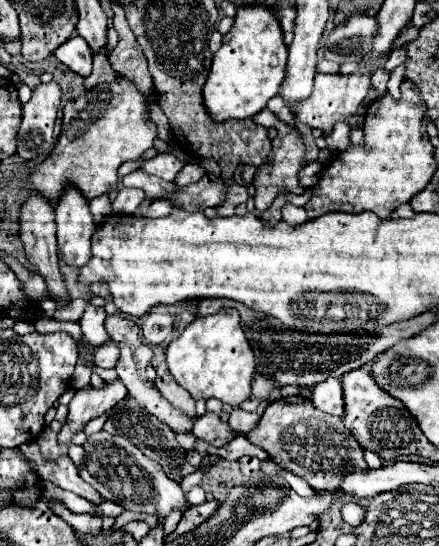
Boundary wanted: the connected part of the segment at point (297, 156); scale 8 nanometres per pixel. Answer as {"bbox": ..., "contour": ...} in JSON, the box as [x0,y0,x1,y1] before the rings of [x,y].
{"bbox":[254,120,304,212],"contour":[[[280,120],[274,128],[278,130],[278,136],[276,136],[276,140],[272,140],[272,152],[268,154],[268,160],[256,170],[256,176],[254,176],[254,188],[256,188],[254,206],[260,212],[264,212],[282,190],[292,192],[292,194],[304,192],[304,188],[300,186],[300,180],[298,180],[298,172],[304,166],[304,144],[300,140],[300,134],[298,134],[298,130],[288,128]]]}

